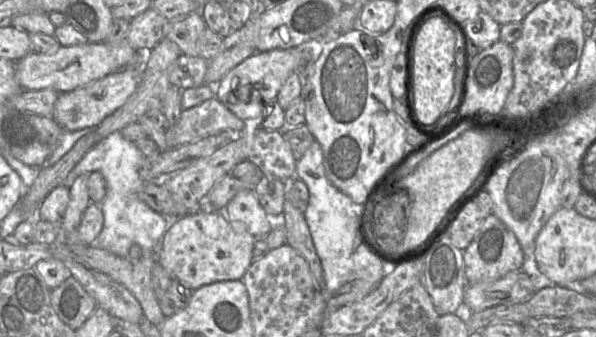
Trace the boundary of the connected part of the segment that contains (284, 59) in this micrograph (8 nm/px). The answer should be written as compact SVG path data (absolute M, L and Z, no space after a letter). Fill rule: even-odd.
M301 46L289 49L273 49L265 52L255 52L236 67L227 72L215 85L215 97L223 103L233 114L243 120L246 125L258 122L262 117L264 106L267 102L276 100L282 84L298 69L302 58ZM260 83L264 88L257 90L254 85ZM240 85L251 86L250 99L242 102L236 97L236 90Z

